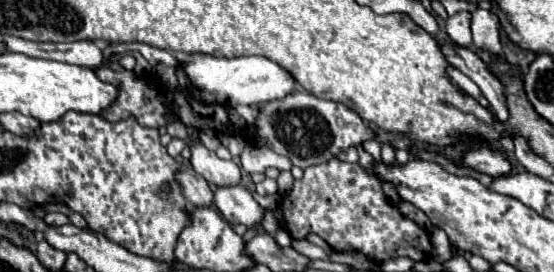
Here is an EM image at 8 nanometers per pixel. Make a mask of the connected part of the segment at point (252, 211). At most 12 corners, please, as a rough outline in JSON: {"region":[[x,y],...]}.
{"region":[[244,186],[214,190],[214,206],[232,226],[254,228],[264,210]]}

